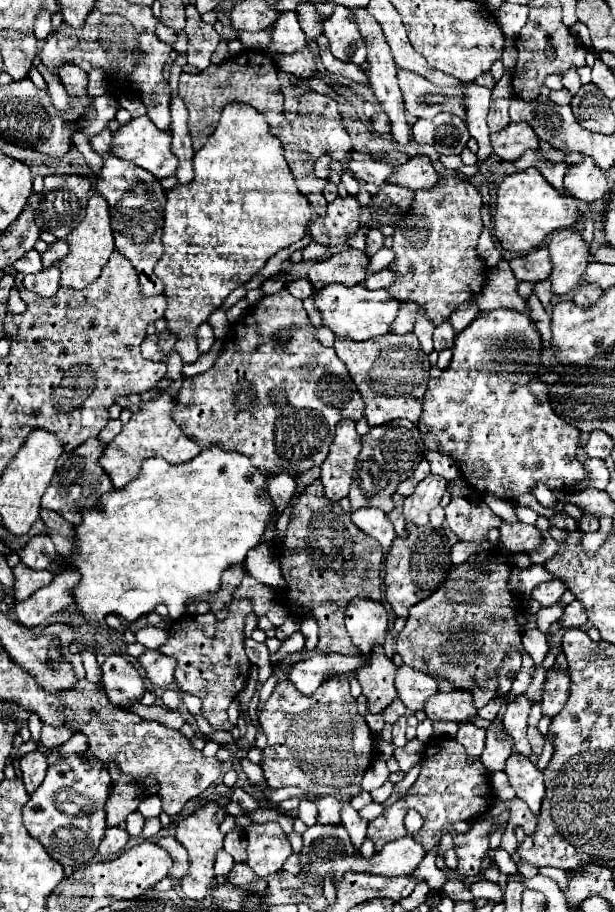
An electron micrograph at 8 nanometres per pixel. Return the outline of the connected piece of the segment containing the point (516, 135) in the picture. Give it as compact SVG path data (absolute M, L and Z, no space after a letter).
M509 124L499 132L499 136L497 132L491 134L491 146L499 158L515 162L521 156L521 152L515 150L535 150L533 146L537 146L537 136L533 136L531 126L527 124Z

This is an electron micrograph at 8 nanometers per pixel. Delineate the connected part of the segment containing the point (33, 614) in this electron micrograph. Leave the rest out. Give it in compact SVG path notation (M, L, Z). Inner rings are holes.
M63 570L63 574L55 574L51 586L45 586L43 590L37 590L31 598L17 602L15 614L19 624L25 628L41 626L51 614L67 608L71 604L71 586L79 582L79 574L75 570Z

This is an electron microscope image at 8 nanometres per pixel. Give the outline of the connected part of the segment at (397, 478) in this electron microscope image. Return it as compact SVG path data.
M393 420L391 424L383 424L377 428L371 428L363 436L363 450L357 458L355 468L355 480L351 482L349 500L351 500L351 512L367 506L377 506L383 512L389 512L393 508L393 492L397 486L411 478L413 468L423 460L423 446L419 442L419 434L415 430L415 424L409 420Z

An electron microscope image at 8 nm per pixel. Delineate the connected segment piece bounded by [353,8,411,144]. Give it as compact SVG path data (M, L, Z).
M353 10L355 12L355 18L357 18L357 24L359 24L359 30L365 38L365 44L367 44L367 54L369 54L369 64L371 64L371 70L369 70L369 84L377 96L377 102L381 104L383 112L389 116L391 120L391 136L395 142L399 144L407 144L411 140L409 136L409 124L407 124L407 118L405 118L405 106L403 106L403 98L401 98L401 90L399 90L399 84L395 82L395 70L397 70L397 64L391 56L391 48L383 36L383 30L381 30L381 24L369 14L369 10Z

